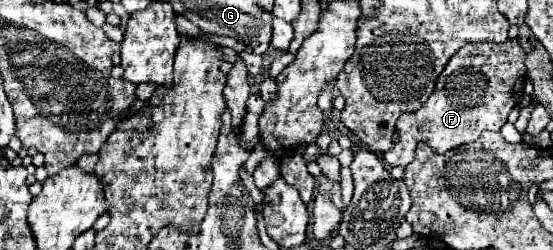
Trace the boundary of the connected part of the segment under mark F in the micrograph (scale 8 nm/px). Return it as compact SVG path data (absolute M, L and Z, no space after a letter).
M517 40L503 44L465 44L461 52L449 60L445 72L441 72L427 104L397 120L399 142L383 154L383 160L391 166L405 168L415 160L419 142L427 142L437 154L445 154L477 140L485 130L501 130L511 108L523 98L525 74L525 52Z

